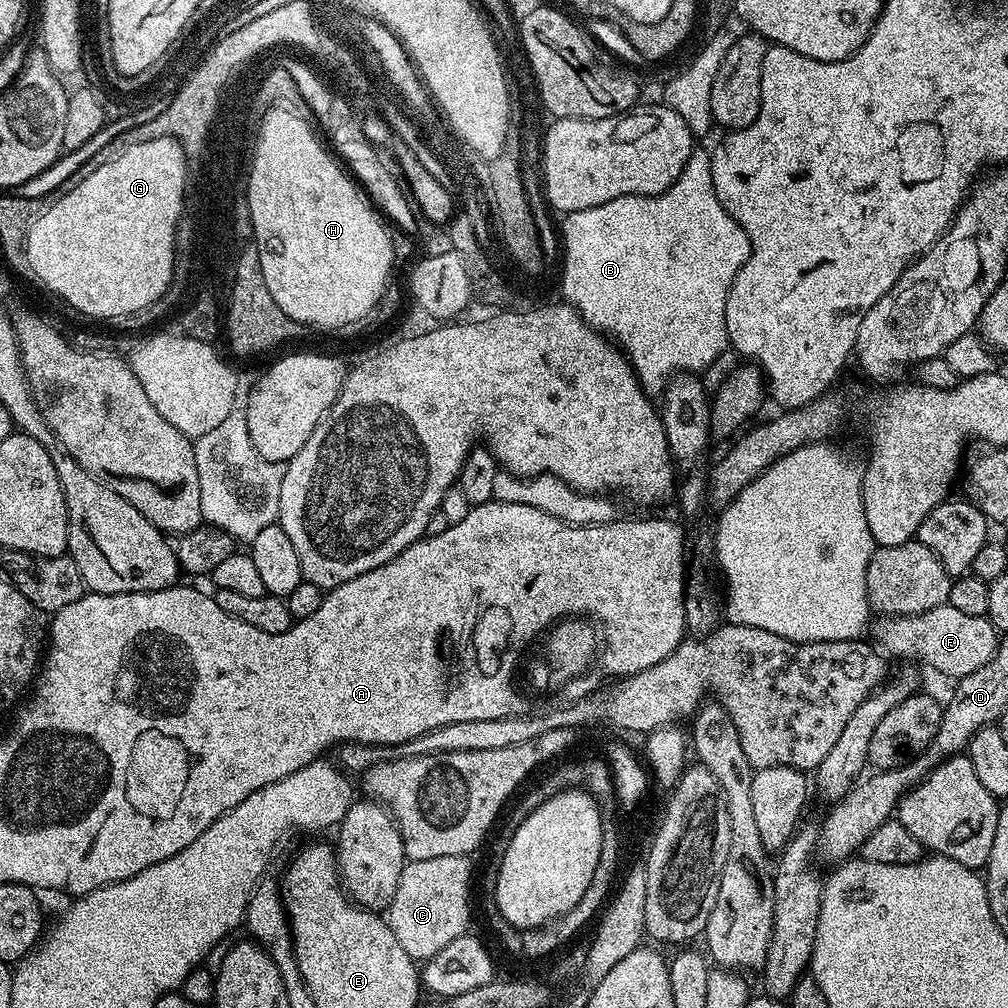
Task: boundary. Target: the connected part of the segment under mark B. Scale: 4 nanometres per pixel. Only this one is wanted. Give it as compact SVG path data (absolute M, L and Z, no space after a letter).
M693 150L690 158L686 162L686 166L673 184L661 196L623 196L622 198L614 198L614 202L606 202L602 206L594 206L590 210L578 210L577 212L569 212L563 217L564 220L564 277L560 280L560 289L562 296L571 296L572 300L578 303L585 318L585 322L591 326L596 332L607 334L618 345L621 352L628 357L629 364L635 370L637 378L640 379L640 386L643 391L649 394L663 393L667 388L669 380L674 376L681 374L700 374L703 373L703 368L708 368L720 355L723 354L724 348L729 347L728 335L726 334L726 298L730 286L734 282L734 278L738 274L738 270L742 270L742 266L750 258L752 247L750 246L750 238L746 234L746 230L742 230L742 226L738 226L738 222L734 222L734 218L730 218L728 211L722 206L722 202L718 202L718 194L714 194L714 178L712 177L712 158L707 151Z

